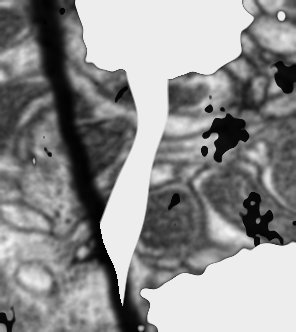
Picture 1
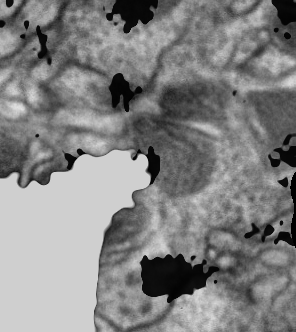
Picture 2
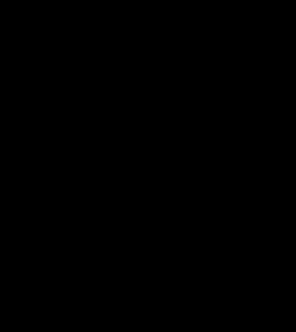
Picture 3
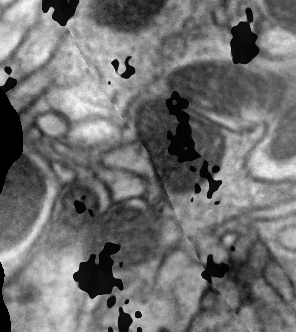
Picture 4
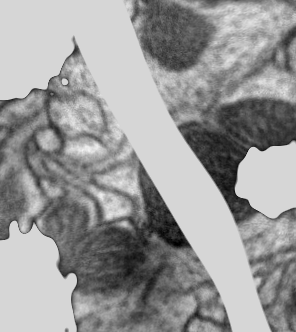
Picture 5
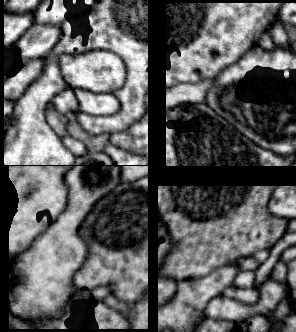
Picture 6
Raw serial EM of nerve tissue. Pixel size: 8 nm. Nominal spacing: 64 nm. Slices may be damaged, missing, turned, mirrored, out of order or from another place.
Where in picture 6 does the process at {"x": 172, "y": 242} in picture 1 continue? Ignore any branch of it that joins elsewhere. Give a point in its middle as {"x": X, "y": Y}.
{"x": 124, "y": 231}

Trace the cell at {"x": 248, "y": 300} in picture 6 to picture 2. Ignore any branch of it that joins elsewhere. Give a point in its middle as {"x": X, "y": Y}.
{"x": 215, "y": 181}

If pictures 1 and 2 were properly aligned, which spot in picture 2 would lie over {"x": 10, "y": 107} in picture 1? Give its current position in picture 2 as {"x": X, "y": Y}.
{"x": 271, "y": 113}

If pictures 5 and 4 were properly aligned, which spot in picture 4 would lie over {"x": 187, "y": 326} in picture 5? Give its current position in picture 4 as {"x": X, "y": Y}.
{"x": 201, "y": 301}

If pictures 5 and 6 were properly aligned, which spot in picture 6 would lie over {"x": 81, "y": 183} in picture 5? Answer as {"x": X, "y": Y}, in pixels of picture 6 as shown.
{"x": 100, "y": 143}

